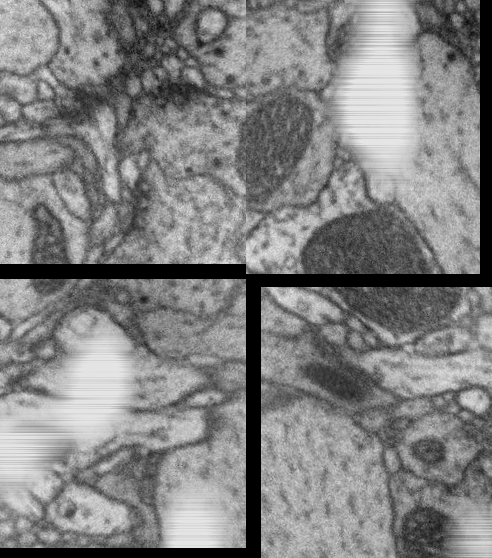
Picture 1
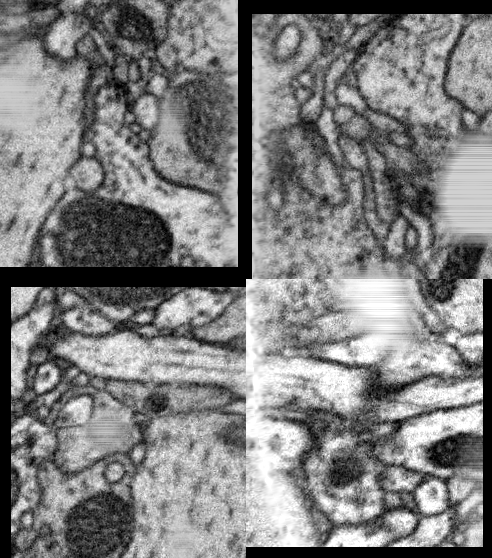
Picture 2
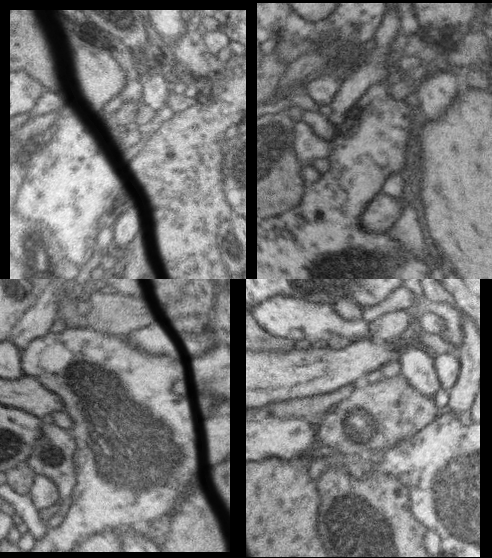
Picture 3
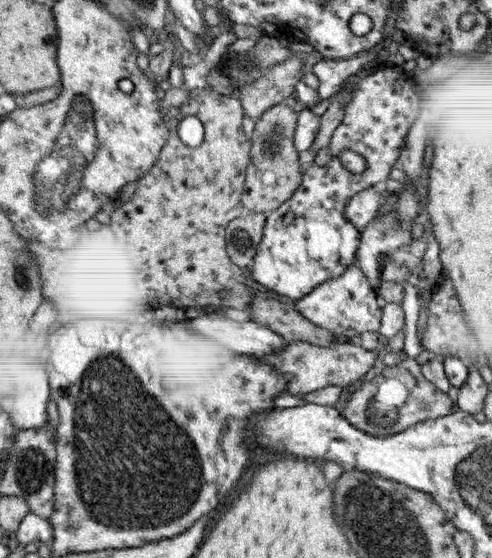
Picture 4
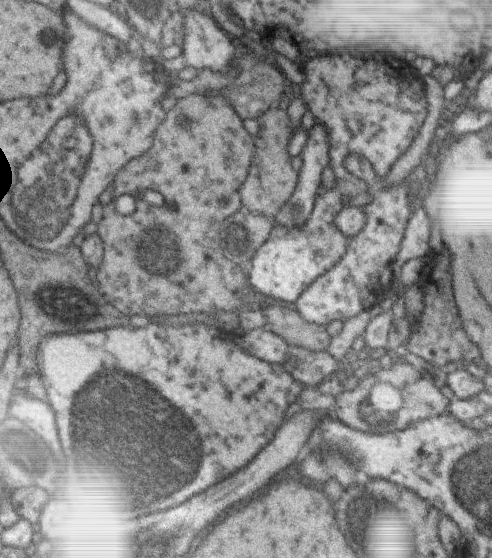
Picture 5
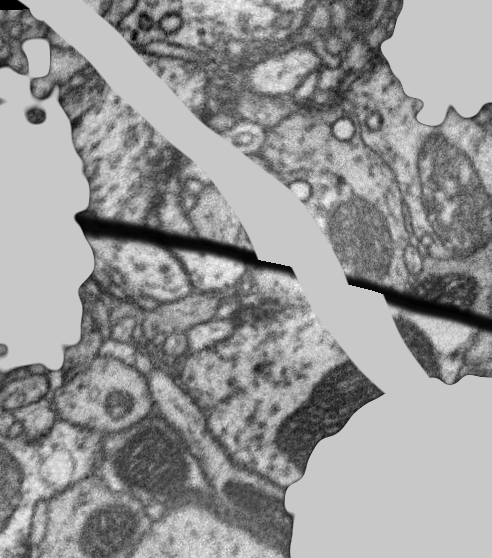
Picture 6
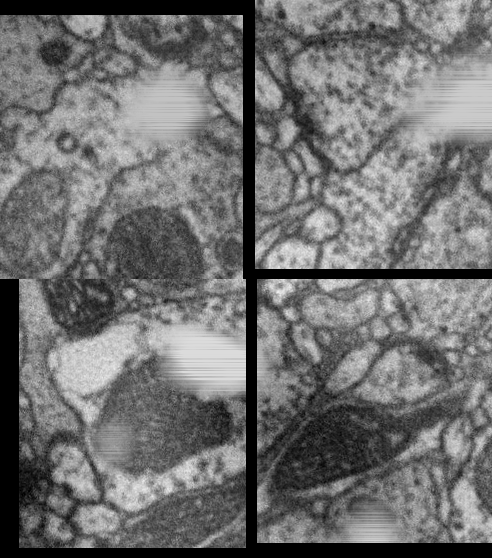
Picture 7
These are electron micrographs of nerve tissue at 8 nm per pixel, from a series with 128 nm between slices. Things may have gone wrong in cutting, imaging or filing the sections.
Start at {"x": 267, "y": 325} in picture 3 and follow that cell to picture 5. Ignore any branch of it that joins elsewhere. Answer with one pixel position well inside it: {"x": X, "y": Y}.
{"x": 359, "y": 282}

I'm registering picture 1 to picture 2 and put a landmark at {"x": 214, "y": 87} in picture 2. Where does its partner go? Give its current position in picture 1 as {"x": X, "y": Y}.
{"x": 264, "y": 110}

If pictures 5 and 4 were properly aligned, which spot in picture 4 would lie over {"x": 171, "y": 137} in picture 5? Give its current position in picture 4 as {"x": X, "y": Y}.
{"x": 181, "y": 146}

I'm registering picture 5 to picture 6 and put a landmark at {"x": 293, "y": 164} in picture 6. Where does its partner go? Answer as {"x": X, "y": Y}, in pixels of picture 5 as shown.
{"x": 227, "y": 169}

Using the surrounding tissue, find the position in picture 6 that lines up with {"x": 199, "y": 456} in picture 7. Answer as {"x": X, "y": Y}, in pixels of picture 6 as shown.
{"x": 301, "y": 457}

